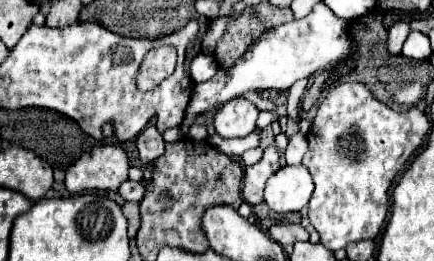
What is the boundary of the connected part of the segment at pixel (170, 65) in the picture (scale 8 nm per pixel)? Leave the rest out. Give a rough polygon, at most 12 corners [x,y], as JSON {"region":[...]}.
{"region":[[173,46],[151,50],[139,68],[137,86],[153,90],[175,70]]}

